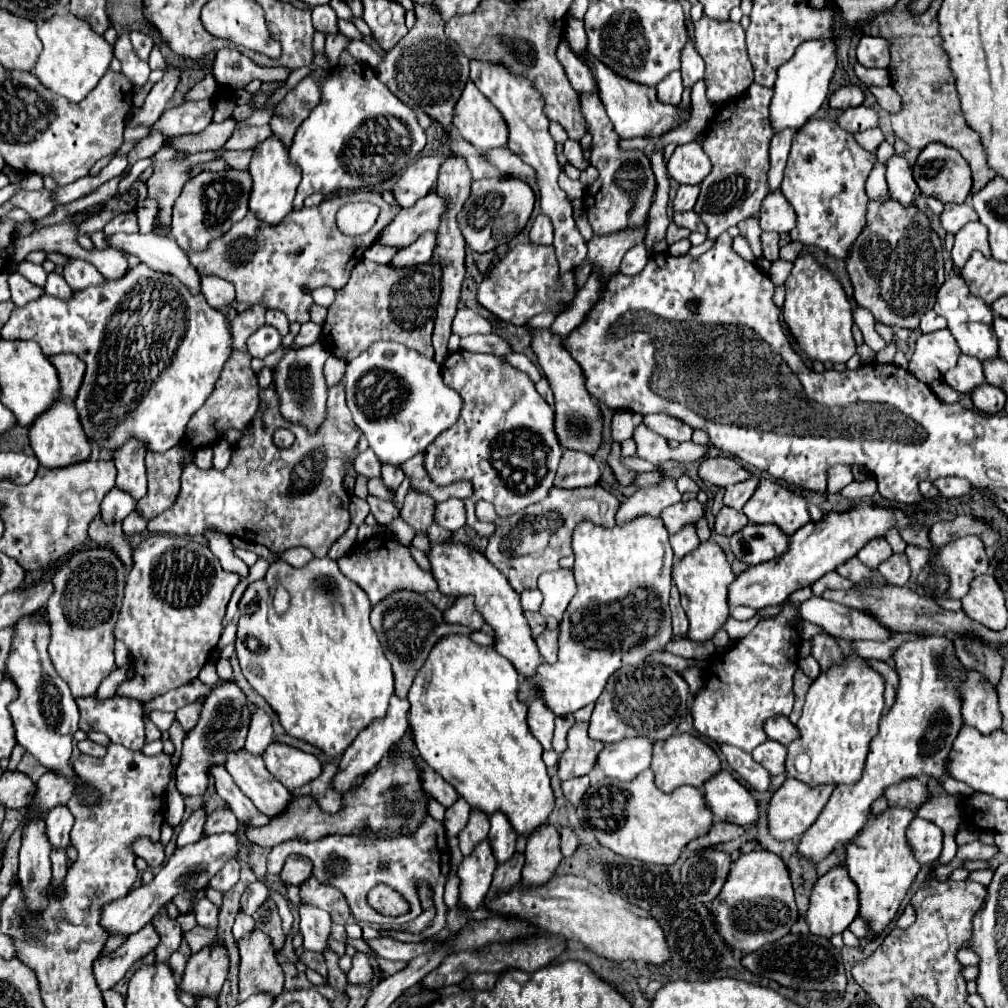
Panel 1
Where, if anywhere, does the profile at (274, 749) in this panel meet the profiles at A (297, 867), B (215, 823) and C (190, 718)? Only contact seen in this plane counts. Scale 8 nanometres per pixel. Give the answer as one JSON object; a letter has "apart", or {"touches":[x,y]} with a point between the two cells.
{"A":"apart","B":"apart","C":"apart"}

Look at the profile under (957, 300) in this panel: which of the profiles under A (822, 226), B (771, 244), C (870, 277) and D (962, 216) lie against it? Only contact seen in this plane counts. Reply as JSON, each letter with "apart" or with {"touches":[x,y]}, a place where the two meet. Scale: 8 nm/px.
{"A":"apart","B":"apart","C":{"touches":[936,294]},"D":"apart"}

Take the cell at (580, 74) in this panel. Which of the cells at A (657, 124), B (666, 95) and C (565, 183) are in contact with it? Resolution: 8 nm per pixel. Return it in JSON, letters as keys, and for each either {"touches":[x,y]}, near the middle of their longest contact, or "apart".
{"A":{"touches":[593,75]},"B":"apart","C":"apart"}

